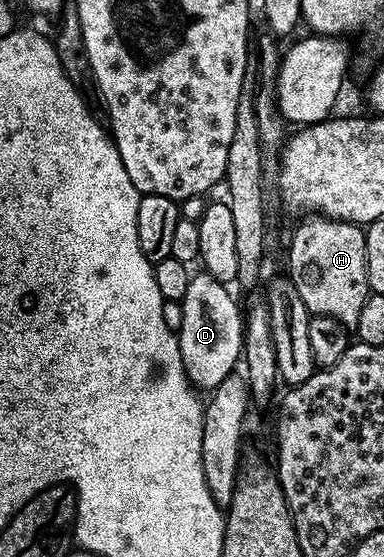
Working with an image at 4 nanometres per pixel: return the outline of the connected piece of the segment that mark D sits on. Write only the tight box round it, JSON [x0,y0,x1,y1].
[178,271,245,391]

